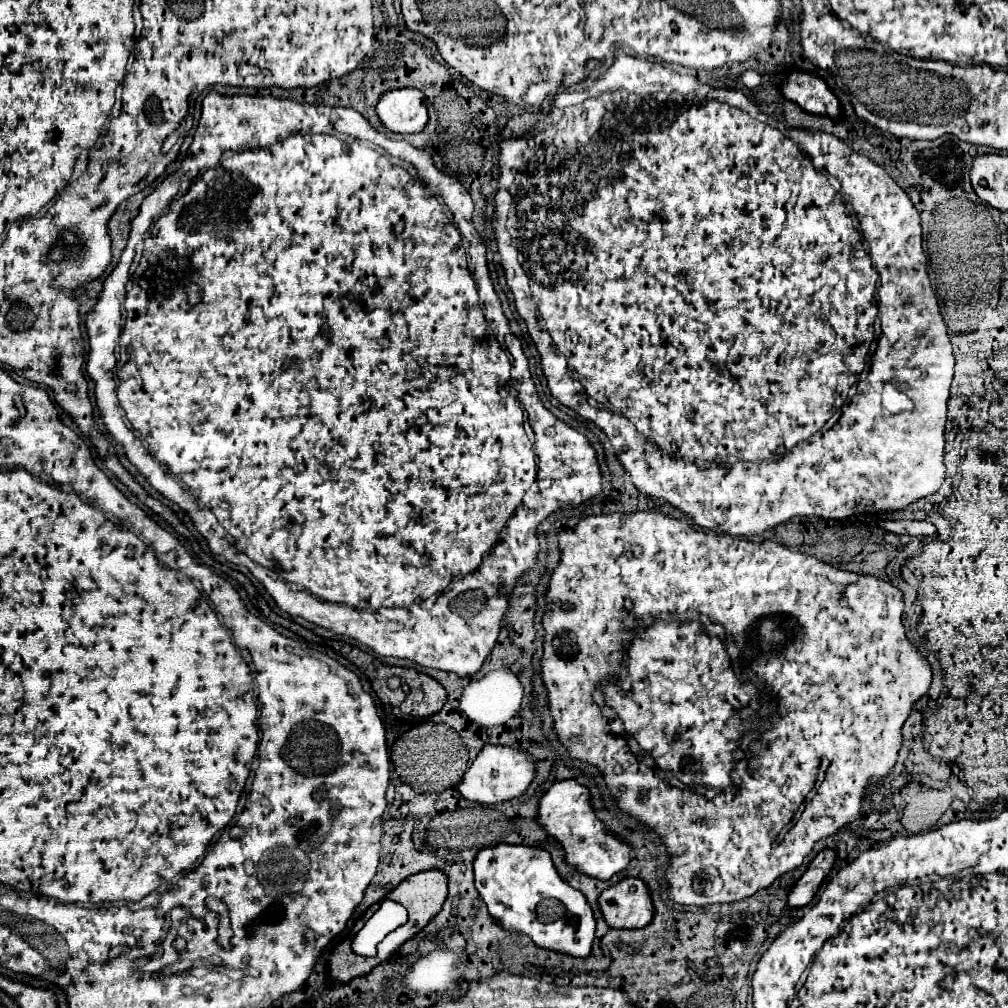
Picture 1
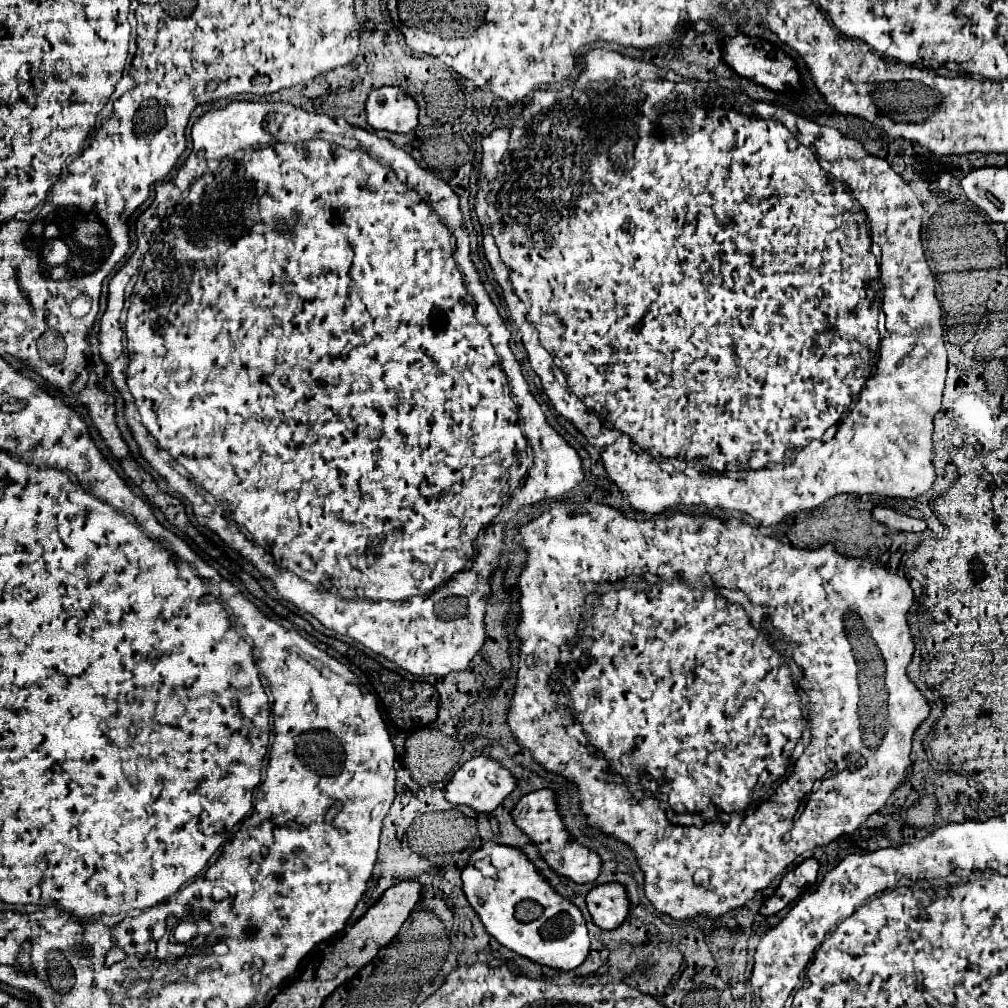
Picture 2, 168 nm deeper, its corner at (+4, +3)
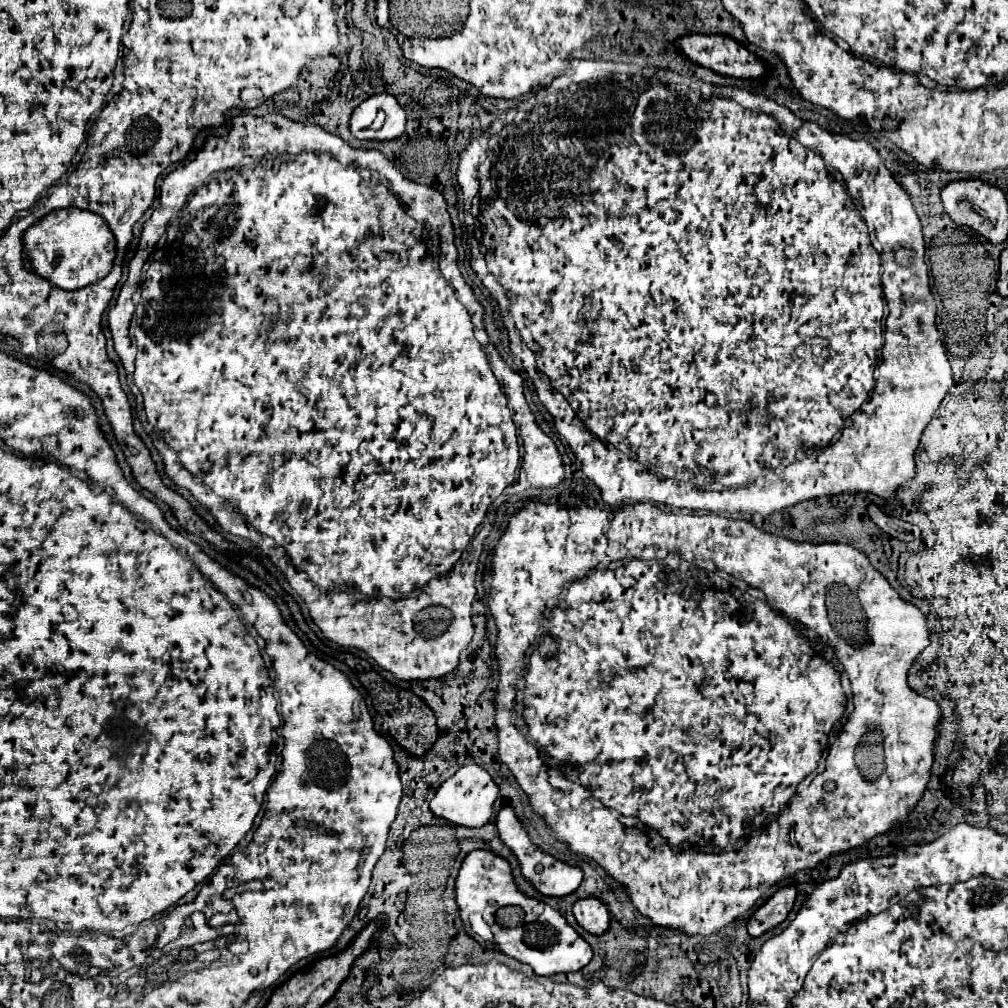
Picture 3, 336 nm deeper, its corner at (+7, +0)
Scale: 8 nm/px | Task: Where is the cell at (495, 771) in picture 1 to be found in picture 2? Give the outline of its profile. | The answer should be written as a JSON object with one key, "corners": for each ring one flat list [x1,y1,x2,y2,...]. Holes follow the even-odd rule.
{"corners":[[476,756,472,760,464,762,454,772,450,782,446,784,446,800,452,804,470,806,476,812,492,812,510,796,510,792,514,788,516,788,516,778,508,768,504,768,498,760,494,760,490,756]]}

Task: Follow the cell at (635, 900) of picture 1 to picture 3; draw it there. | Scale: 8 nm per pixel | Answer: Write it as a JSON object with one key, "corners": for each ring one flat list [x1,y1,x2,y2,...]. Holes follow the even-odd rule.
{"corners":[[587,897,587,899,579,899,573,905,573,915,577,919,577,923,591,935,601,935,607,931,609,927,609,911,607,907,595,899,595,897]]}

